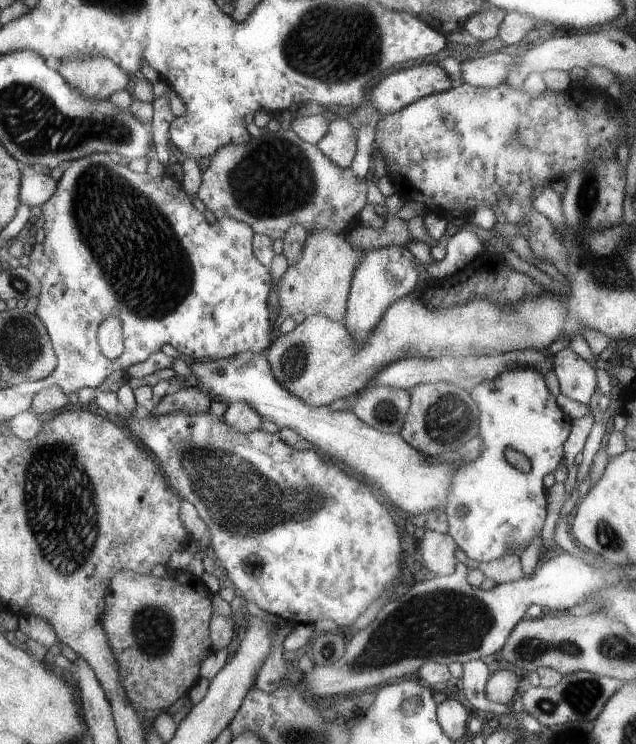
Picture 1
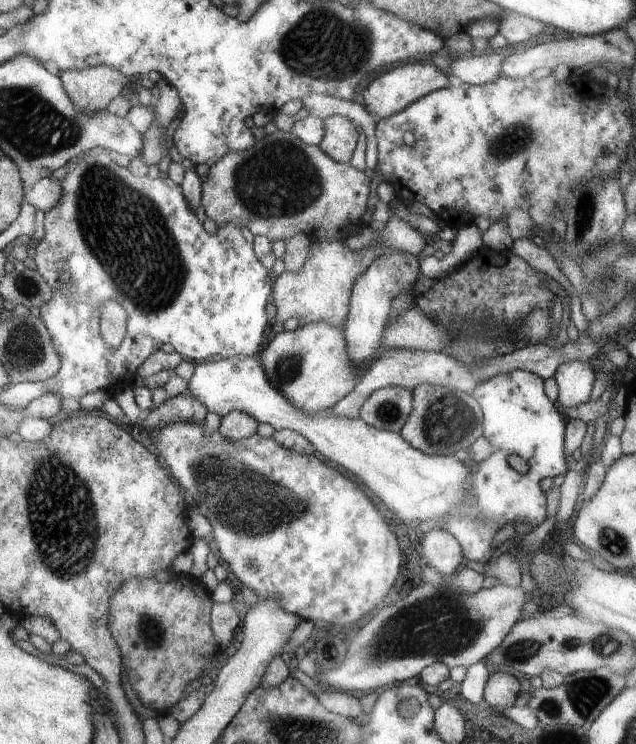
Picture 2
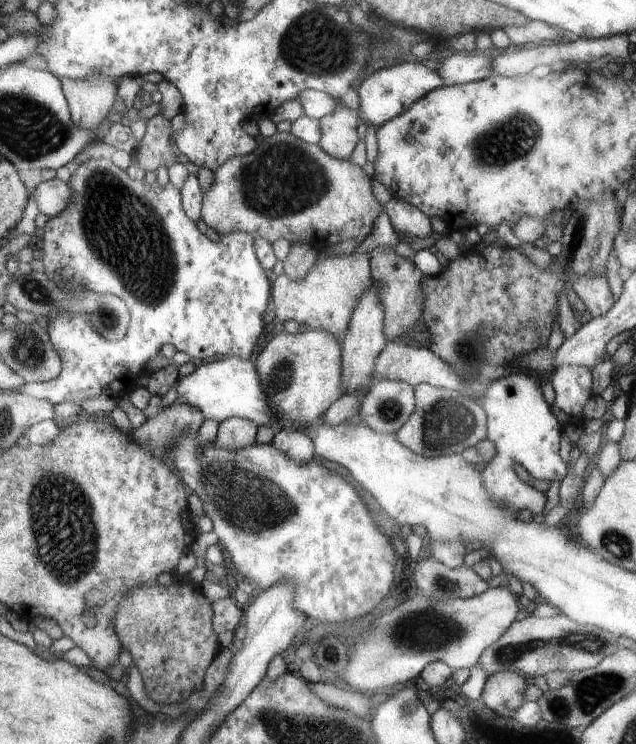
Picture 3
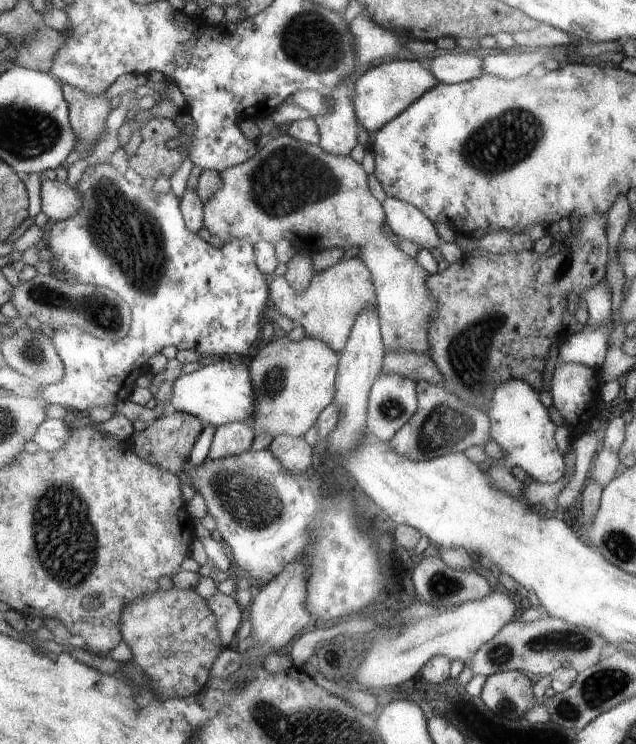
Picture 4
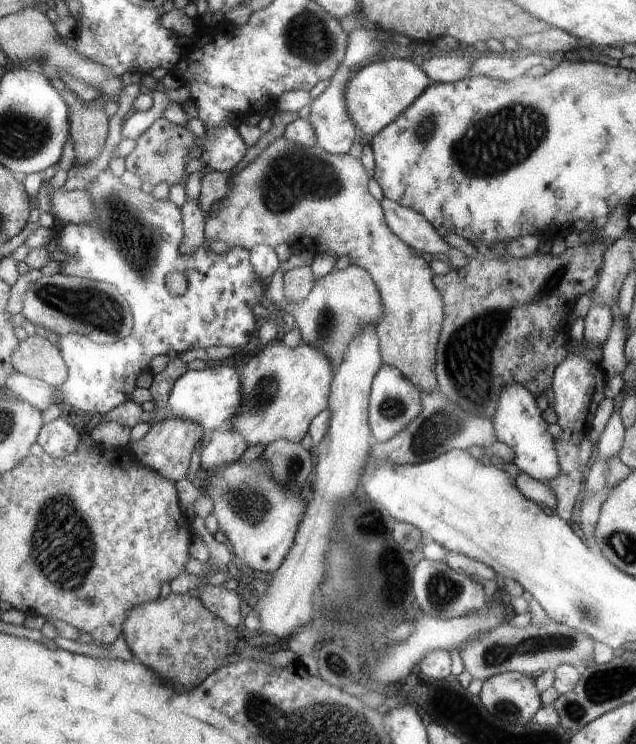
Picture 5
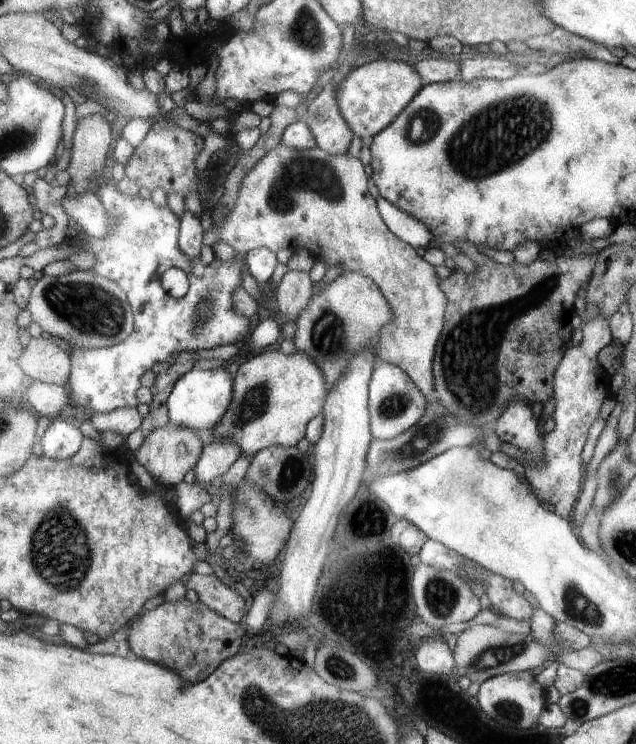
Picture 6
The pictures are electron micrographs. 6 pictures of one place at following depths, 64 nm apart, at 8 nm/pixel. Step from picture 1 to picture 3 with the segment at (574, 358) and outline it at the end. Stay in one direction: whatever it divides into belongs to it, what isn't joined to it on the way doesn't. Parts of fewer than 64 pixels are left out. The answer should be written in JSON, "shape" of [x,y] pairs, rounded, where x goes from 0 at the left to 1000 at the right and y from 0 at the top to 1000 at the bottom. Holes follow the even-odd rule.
{"shape":[[[881,491],[866,503],[871,542],[903,569],[915,570],[915,548],[929,532],[929,503],[915,491]]]}

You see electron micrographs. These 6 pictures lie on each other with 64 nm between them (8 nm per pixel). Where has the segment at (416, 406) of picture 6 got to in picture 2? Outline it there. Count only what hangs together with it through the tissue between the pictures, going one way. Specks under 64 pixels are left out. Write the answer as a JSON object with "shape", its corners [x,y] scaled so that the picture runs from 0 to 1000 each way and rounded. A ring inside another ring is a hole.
{"shape":[[[605,519],[580,530],[563,562],[585,575],[627,582],[649,548],[649,528],[624,519]]]}

